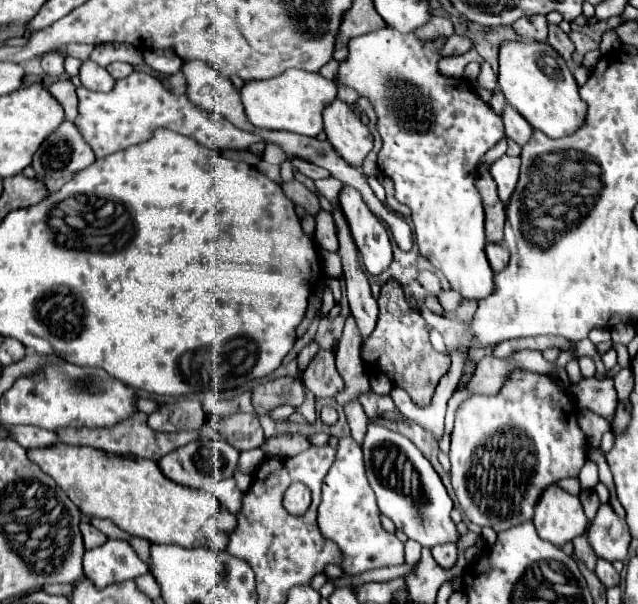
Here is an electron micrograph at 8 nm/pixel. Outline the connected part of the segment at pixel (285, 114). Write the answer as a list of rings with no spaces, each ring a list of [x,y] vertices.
[[[288,69],[272,79],[252,79],[240,89],[240,99],[250,125],[258,127],[282,127],[272,131],[292,131],[308,137],[316,137],[322,125],[322,109],[336,99],[336,85],[318,73],[306,73],[302,69]]]

